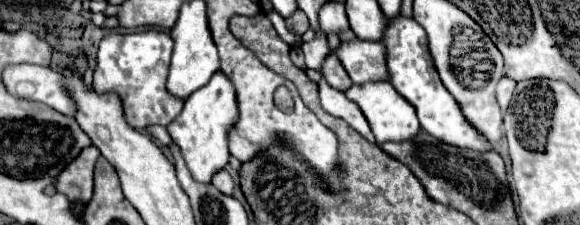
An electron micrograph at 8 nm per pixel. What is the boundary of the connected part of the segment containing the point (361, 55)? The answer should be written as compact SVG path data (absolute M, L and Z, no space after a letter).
M361 39L341 43L337 57L353 83L361 85L381 79L385 81L385 47L381 47L381 43Z

